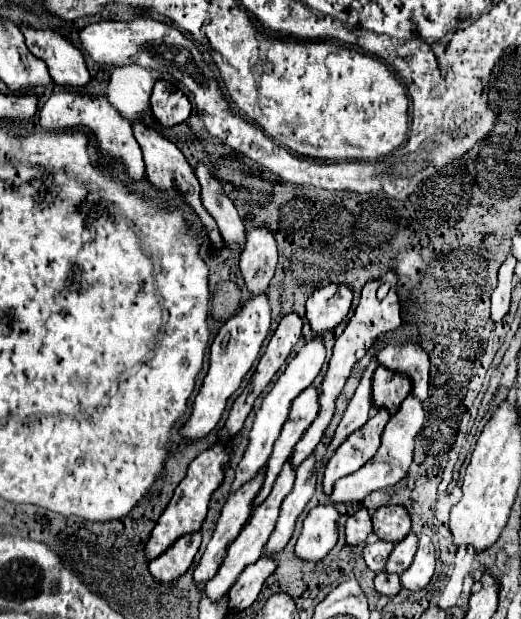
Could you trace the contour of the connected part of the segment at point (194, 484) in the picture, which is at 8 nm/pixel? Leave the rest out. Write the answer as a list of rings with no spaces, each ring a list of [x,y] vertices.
[[[213,445],[209,447],[207,451],[203,451],[201,455],[197,455],[189,469],[187,469],[187,477],[177,485],[167,509],[163,511],[163,515],[159,517],[151,537],[147,539],[147,545],[145,545],[145,553],[147,553],[147,559],[153,561],[155,557],[159,557],[161,553],[165,553],[181,535],[185,533],[193,533],[193,531],[199,531],[205,515],[207,515],[207,505],[209,505],[209,499],[211,499],[211,493],[219,487],[221,479],[223,479],[223,465],[227,463],[229,459],[229,449],[223,449],[221,445]]]

